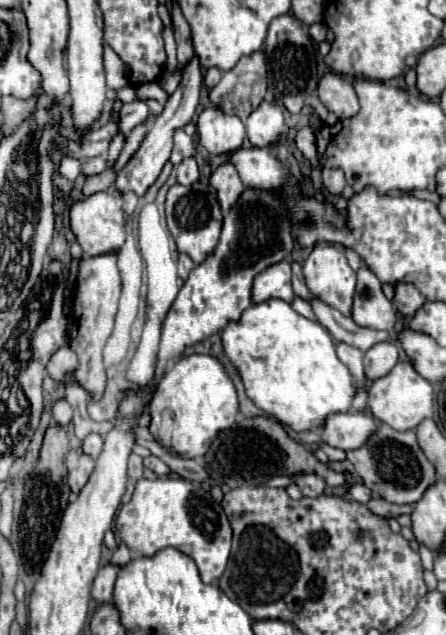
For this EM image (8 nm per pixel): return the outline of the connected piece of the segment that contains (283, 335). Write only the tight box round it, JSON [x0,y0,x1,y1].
[222,299,354,431]

